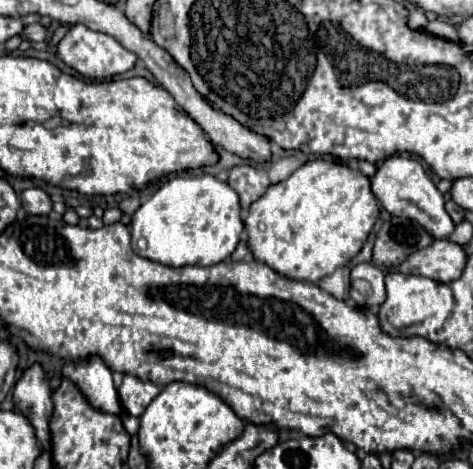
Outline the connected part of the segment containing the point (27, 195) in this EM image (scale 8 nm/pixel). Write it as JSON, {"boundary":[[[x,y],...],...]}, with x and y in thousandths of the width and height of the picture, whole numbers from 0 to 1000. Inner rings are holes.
{"boundary":[[[59,401],[47,409],[47,439],[59,456],[101,456],[110,448],[110,426],[89,401]]]}

